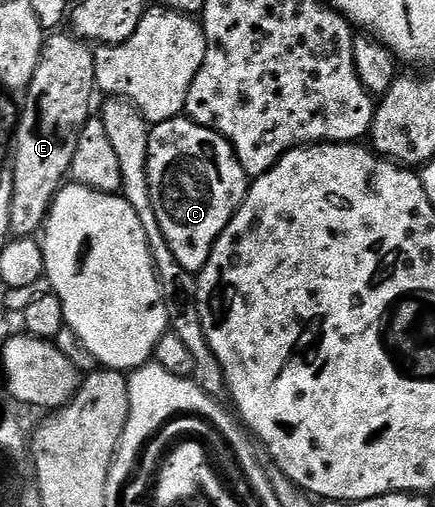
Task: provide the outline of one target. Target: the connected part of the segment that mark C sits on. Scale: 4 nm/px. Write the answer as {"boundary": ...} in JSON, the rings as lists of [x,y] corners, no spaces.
{"boundary":[[[188,116],[158,122],[149,131],[147,176],[151,184],[151,204],[155,204],[159,228],[163,228],[163,236],[167,244],[171,244],[171,252],[175,252],[175,260],[179,260],[183,268],[201,271],[211,256],[217,238],[227,228],[238,208],[244,204],[251,185],[243,164],[239,164],[233,143],[228,142],[218,130],[192,122]]]}

